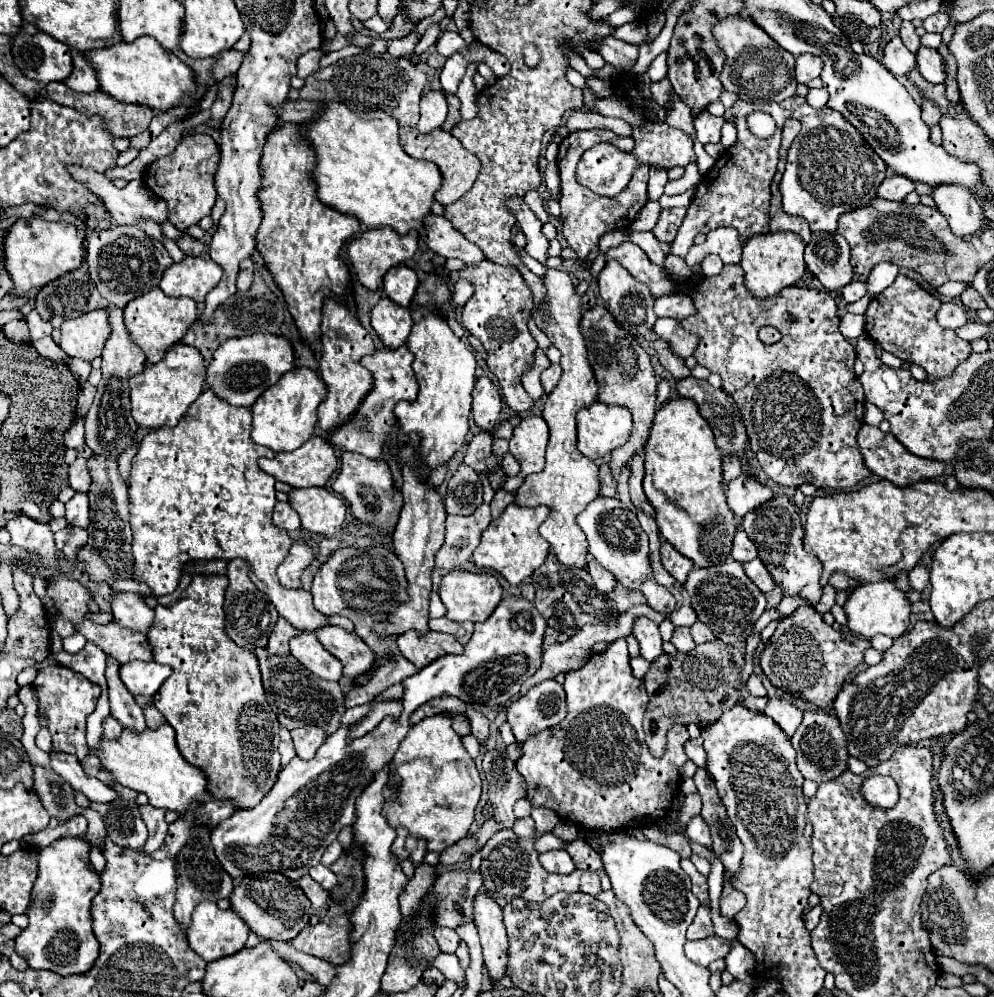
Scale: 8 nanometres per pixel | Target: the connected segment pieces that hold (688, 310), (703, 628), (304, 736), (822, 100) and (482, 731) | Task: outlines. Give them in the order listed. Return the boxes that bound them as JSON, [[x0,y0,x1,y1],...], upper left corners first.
[[654,294,696,320],[690,622,716,644],[290,724,326,760],[806,88,828,110],[466,704,490,742]]

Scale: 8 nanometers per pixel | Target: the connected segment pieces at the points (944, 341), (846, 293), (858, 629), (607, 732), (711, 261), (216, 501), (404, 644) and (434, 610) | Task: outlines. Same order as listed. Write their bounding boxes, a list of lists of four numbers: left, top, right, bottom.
[[866,274,970,382],[842,280,866,304],[844,578,912,638],[516,638,688,832],[702,254,724,276],[128,388,328,632],[398,630,464,668],[430,592,446,618]]

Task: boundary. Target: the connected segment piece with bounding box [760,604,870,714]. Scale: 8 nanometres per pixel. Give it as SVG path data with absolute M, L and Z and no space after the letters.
M806 604L780 620L760 654L760 666L778 690L798 696L822 712L834 714L832 706L838 692L846 684L846 678L864 662L864 650L868 648L870 640L858 638L848 630L834 630L822 620L820 612Z

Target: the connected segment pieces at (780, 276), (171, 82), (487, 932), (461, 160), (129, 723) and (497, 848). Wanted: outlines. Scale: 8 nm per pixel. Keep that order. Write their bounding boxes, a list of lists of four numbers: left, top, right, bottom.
[[740,232,806,298],[86,36,196,110],[474,892,508,980],[400,128,480,206],[106,658,146,732],[480,830,600,902]]

